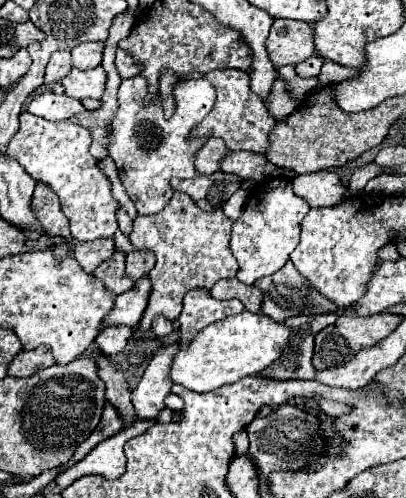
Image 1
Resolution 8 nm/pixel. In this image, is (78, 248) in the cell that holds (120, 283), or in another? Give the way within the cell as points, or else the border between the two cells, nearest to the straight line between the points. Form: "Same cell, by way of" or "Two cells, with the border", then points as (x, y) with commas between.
Two cells, with the border (93, 274), (93, 271), (100, 264), (103, 264), (103, 261), (110, 259), (111, 255), (113, 255), (113, 253), (116, 250)

